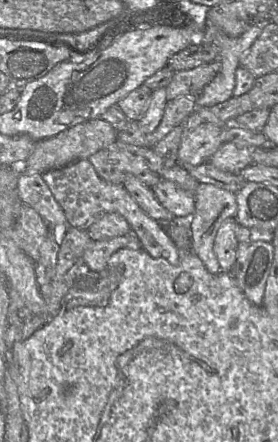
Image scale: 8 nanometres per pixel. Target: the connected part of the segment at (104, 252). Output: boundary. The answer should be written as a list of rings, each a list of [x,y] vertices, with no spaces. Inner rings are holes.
[[[133,232],[104,241],[92,241],[83,254],[85,270],[102,272],[107,267],[111,255],[122,248],[138,250],[142,249],[142,244]]]

